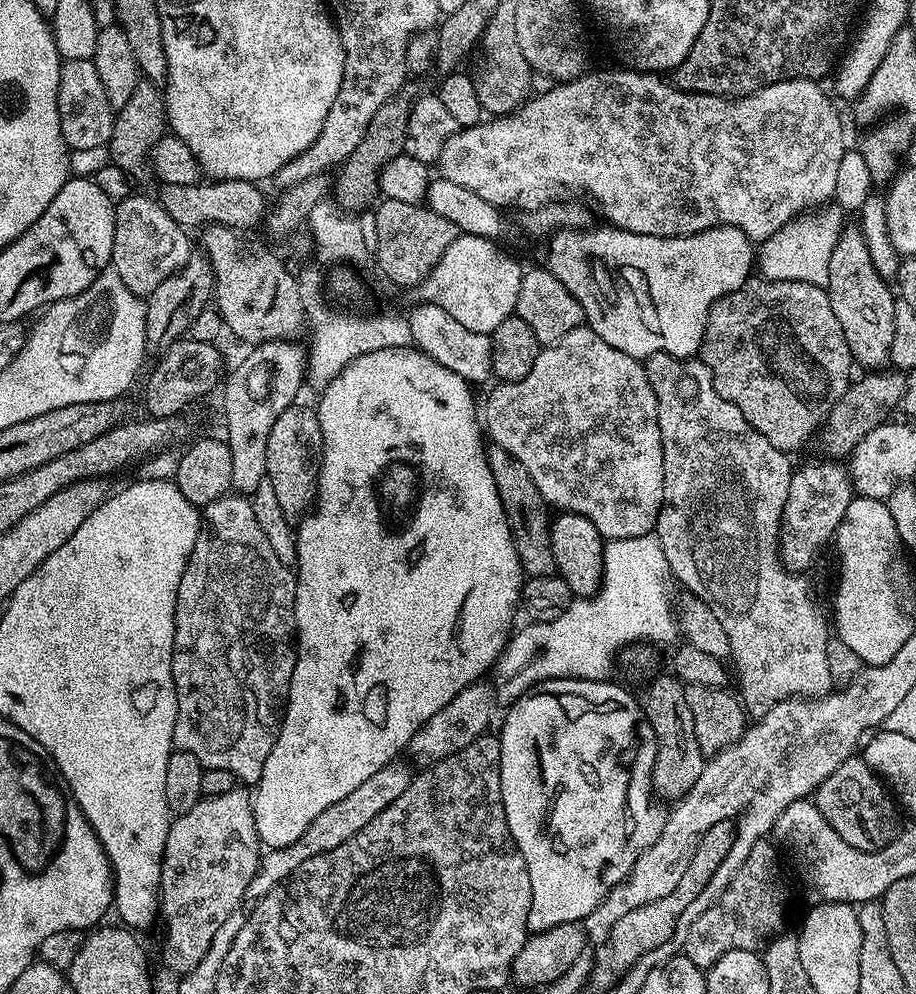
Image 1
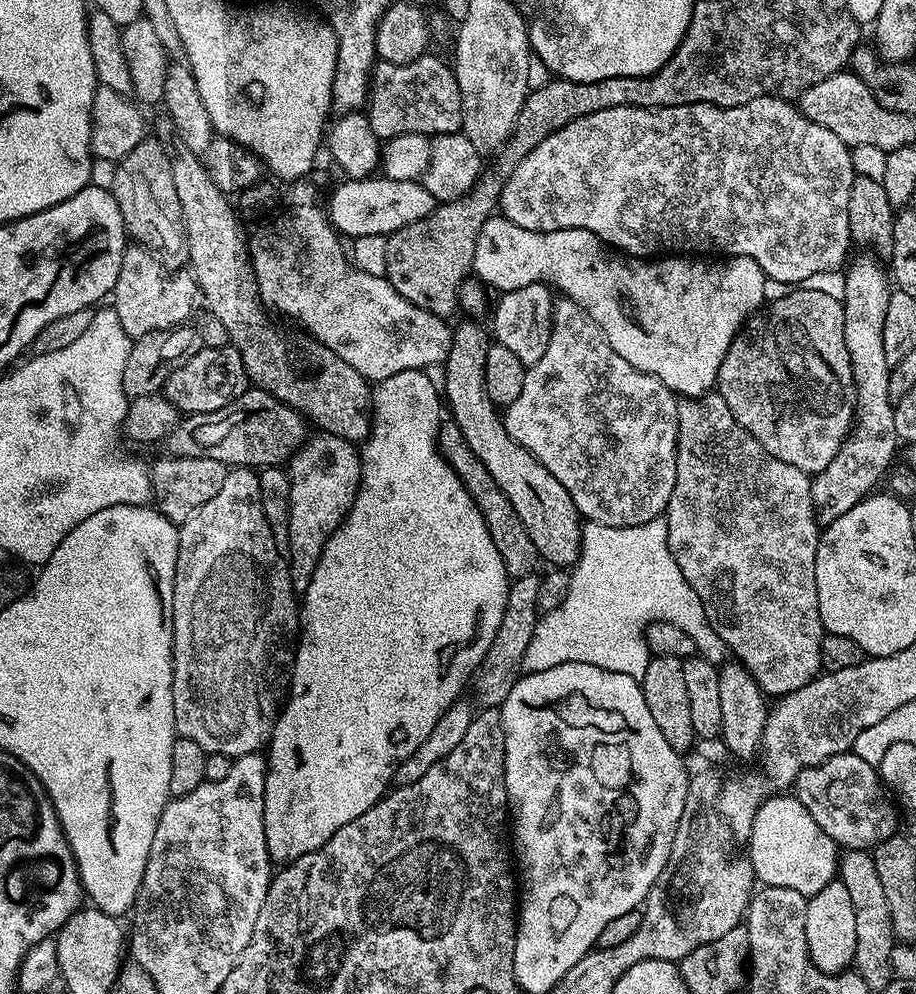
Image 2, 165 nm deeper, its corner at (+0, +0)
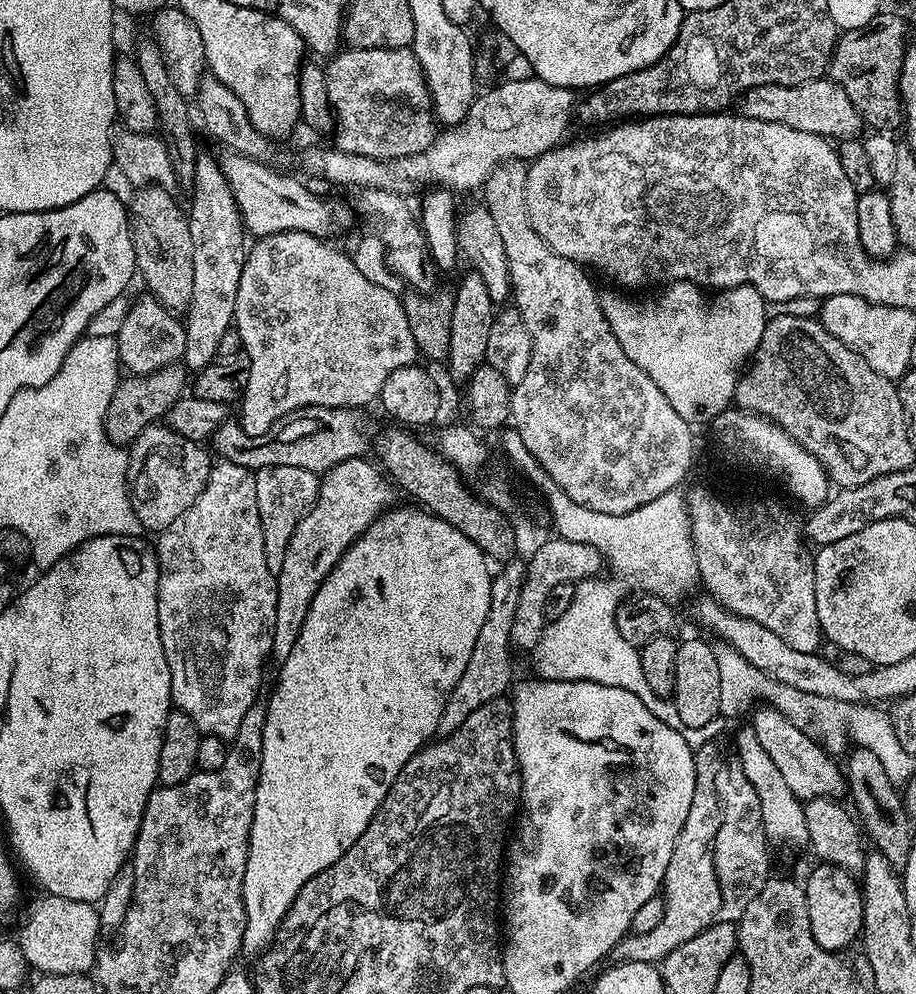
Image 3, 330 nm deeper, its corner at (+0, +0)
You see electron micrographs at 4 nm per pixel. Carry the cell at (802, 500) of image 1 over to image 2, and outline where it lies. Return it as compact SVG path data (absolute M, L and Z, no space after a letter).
M860 256L854 260L843 273L842 303L846 348L850 350L850 366L856 387L856 415L852 430L838 450L834 462L830 462L826 470L812 476L812 501L816 523L821 526L830 525L842 518L846 510L858 506L858 502L862 502L875 489L872 487L880 479L880 483L885 479L886 473L893 467L892 459L896 456L896 444L898 445L894 430L894 401L890 394L892 369L886 362L886 346L882 346L886 310L893 294L890 276L885 265L883 268L872 256Z

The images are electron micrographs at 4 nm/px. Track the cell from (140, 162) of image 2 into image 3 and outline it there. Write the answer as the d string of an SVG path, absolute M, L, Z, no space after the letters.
M159 184L137 187L130 201L130 227L136 271L148 287L145 289L169 312L184 314L190 306L190 294L194 294L194 258L185 209L176 205L172 195Z

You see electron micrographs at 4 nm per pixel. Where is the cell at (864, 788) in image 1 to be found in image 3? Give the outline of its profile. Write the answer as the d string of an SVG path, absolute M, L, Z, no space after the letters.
M760 706L750 720L750 726L754 734L758 734L758 742L766 750L766 754L774 758L774 766L778 766L783 780L790 785L790 790L794 790L794 794L801 802L807 802L819 796L840 798L845 795L846 776L841 765L839 768L832 761L835 759L808 732L798 730L798 726L794 726L794 722L790 722L778 710Z

